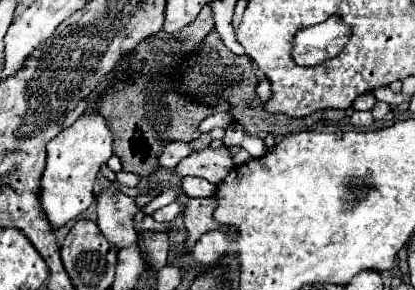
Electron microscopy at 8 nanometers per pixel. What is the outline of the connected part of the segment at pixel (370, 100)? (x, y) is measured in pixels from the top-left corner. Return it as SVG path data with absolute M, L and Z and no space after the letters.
M366 93L366 95L356 97L356 101L352 103L352 109L354 111L368 111L372 107L374 107L374 95L372 93Z

